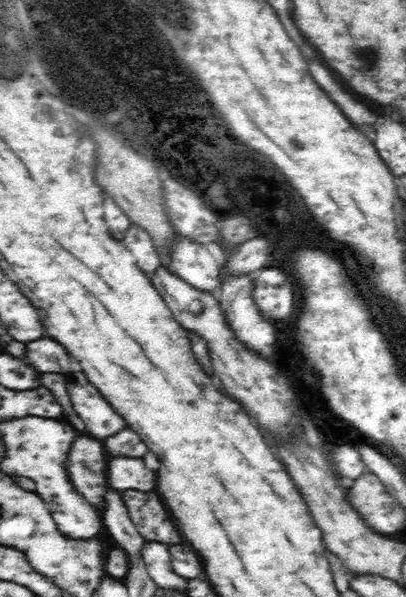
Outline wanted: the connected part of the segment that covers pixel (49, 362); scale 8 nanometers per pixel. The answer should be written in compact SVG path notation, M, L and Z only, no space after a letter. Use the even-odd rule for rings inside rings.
M41 338L27 343L28 360L38 373L69 372L71 370L71 356L67 350L51 338Z

